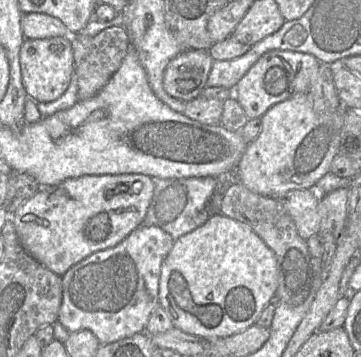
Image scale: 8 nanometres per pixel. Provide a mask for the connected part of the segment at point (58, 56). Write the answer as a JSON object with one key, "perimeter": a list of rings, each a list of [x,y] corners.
{"perimeter":[[[71,36],[25,39],[19,52],[19,62],[22,84],[28,97],[36,103],[55,101],[67,90],[74,72]]]}

